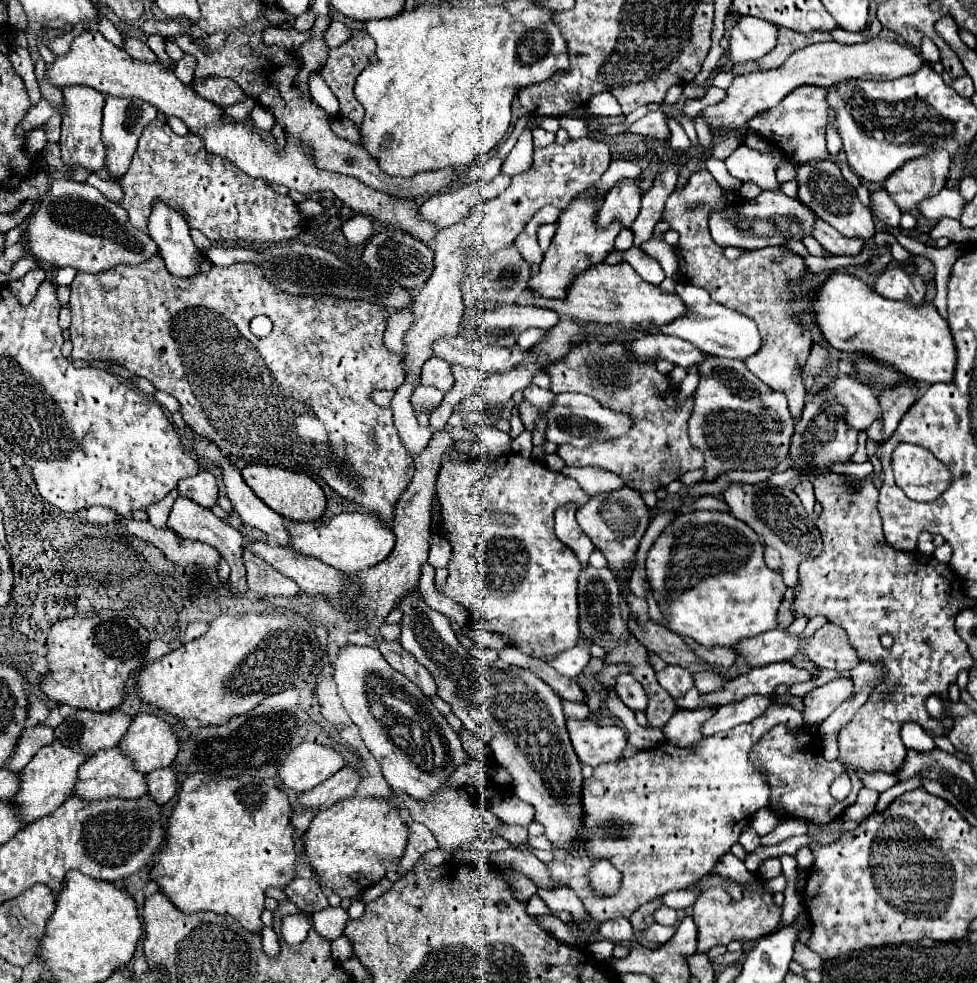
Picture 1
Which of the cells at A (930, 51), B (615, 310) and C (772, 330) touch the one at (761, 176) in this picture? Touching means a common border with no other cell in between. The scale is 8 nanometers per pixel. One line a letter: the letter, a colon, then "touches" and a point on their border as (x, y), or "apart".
A: apart
B: apart
C: touches (733, 150)

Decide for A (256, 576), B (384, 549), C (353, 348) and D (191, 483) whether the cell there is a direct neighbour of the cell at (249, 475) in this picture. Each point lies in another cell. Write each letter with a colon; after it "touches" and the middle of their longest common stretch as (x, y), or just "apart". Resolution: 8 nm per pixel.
A: apart
B: touches (302, 521)
C: touches (282, 467)
D: apart

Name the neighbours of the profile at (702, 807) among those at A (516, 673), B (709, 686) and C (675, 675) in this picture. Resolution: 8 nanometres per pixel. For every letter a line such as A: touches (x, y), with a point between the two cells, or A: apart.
A: touches (583, 810)
B: apart
C: apart

